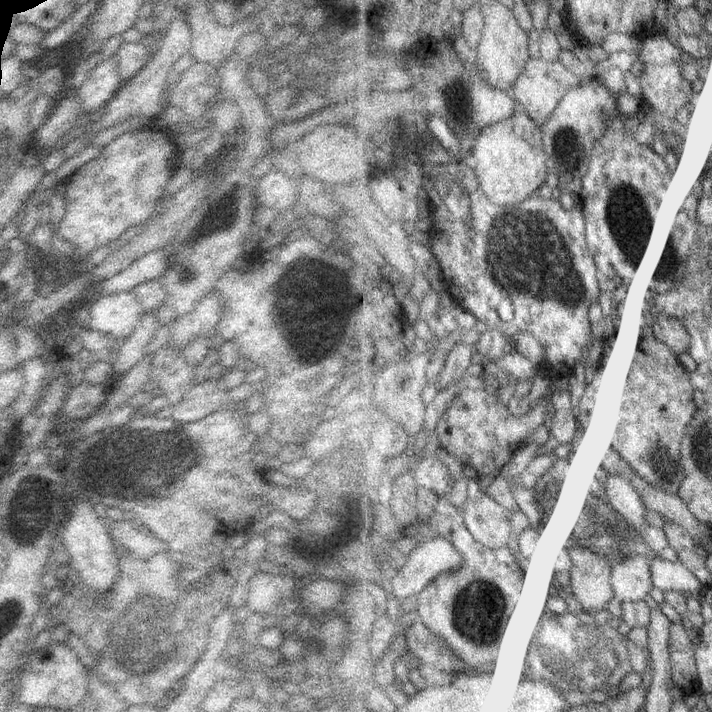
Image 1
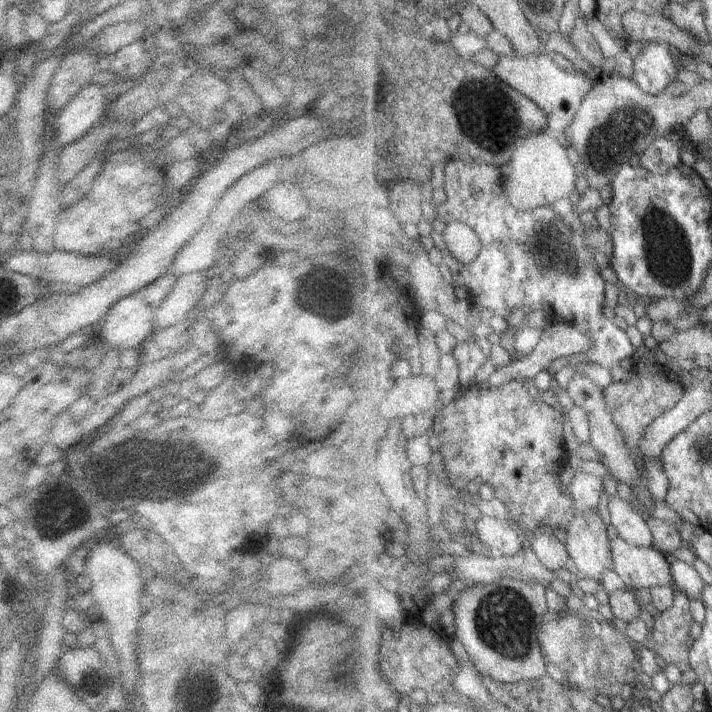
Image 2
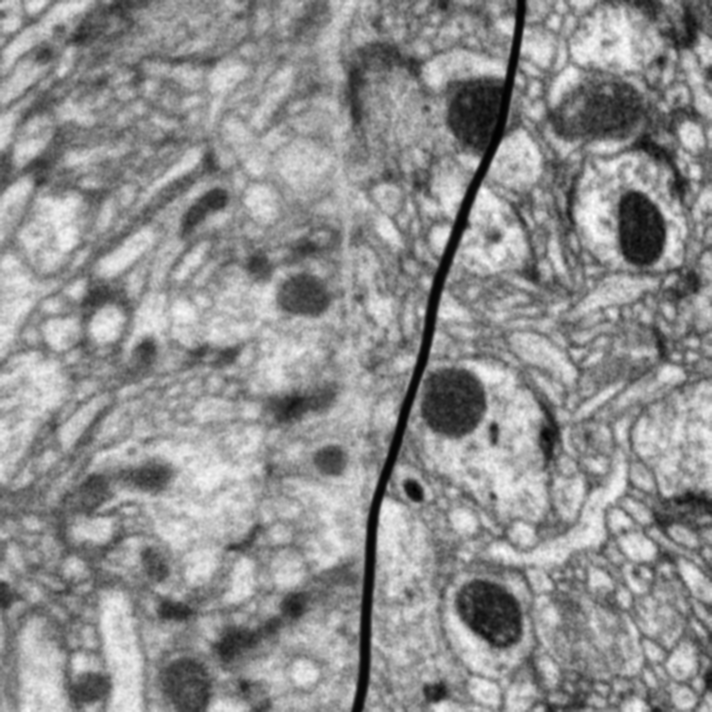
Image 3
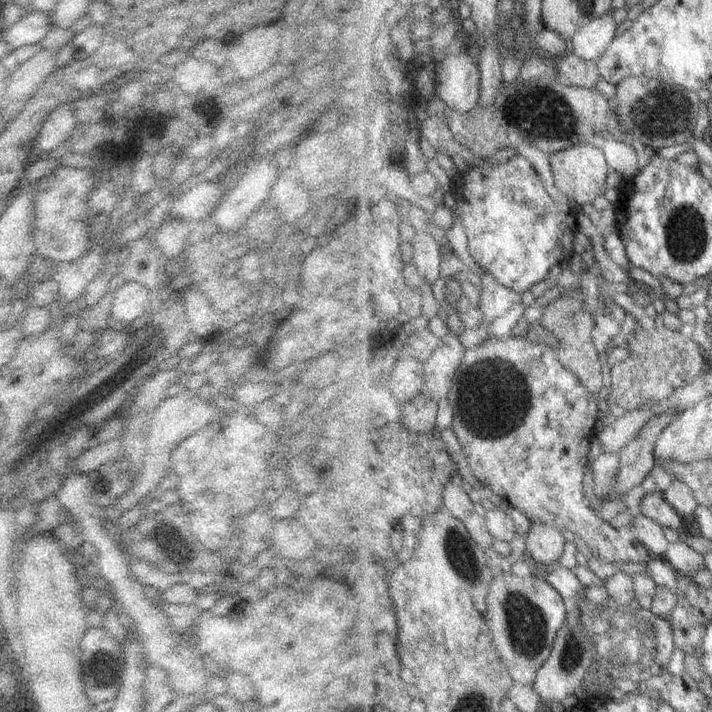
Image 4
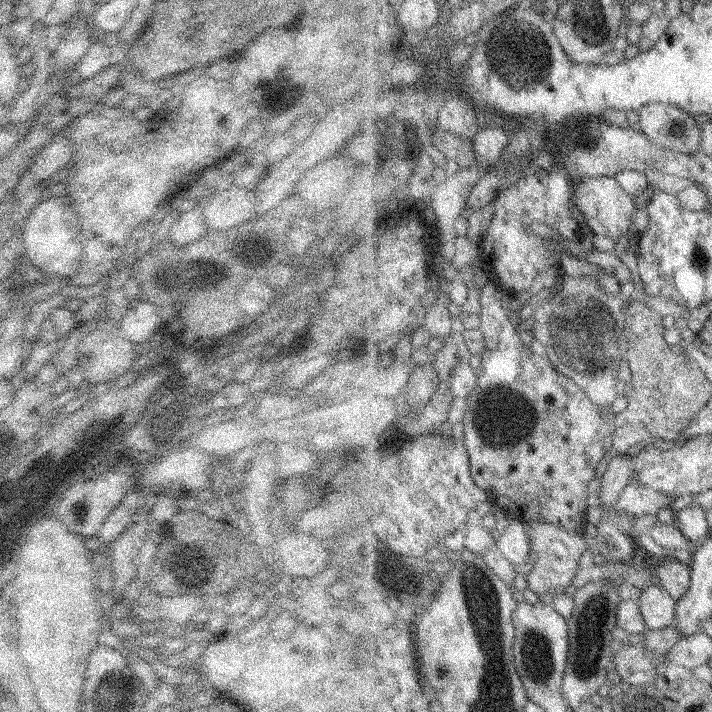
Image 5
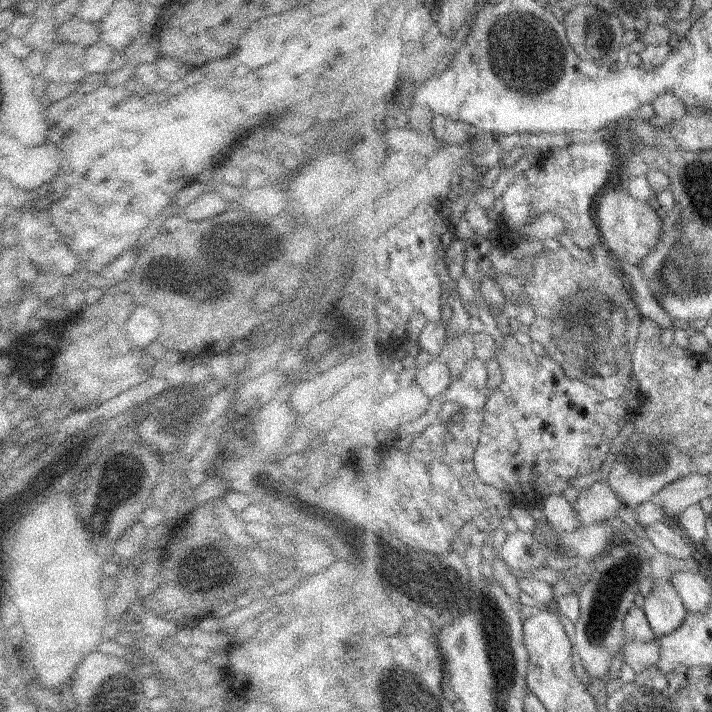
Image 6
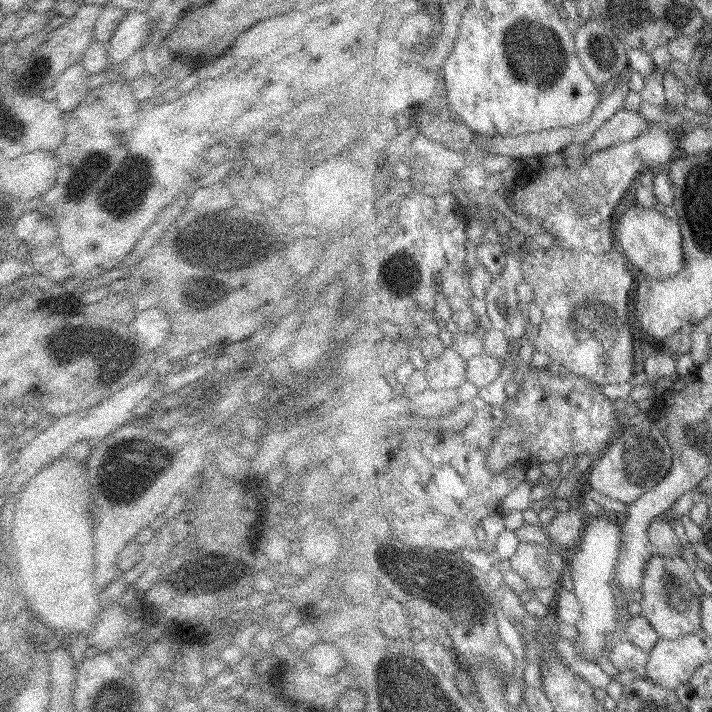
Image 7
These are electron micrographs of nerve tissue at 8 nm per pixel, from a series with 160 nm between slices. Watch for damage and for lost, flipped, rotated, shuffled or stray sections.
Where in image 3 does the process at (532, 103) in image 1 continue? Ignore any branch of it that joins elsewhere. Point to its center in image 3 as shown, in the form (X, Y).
(460, 65)

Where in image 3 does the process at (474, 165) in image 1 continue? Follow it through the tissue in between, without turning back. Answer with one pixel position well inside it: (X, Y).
(516, 163)

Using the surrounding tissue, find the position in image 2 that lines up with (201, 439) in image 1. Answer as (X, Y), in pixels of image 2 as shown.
(212, 443)

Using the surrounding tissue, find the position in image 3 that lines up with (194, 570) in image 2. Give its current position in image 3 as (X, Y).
(180, 570)

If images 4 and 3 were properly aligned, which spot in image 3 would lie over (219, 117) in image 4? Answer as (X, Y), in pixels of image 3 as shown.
(191, 136)

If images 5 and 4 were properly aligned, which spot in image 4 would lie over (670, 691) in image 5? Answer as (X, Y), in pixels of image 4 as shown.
(665, 669)

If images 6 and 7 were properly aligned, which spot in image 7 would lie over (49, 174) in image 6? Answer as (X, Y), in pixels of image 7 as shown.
(49, 174)

